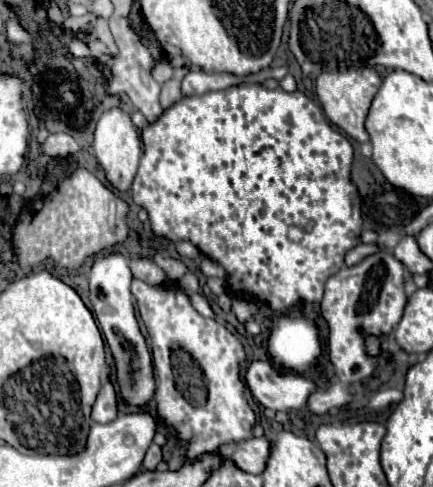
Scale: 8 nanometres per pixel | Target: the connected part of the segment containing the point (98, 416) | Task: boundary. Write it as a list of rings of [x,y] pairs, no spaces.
[[[108,380],[100,394],[98,400],[92,408],[92,420],[94,422],[112,422],[118,416],[118,398],[116,398],[116,390],[112,386],[112,382]]]

